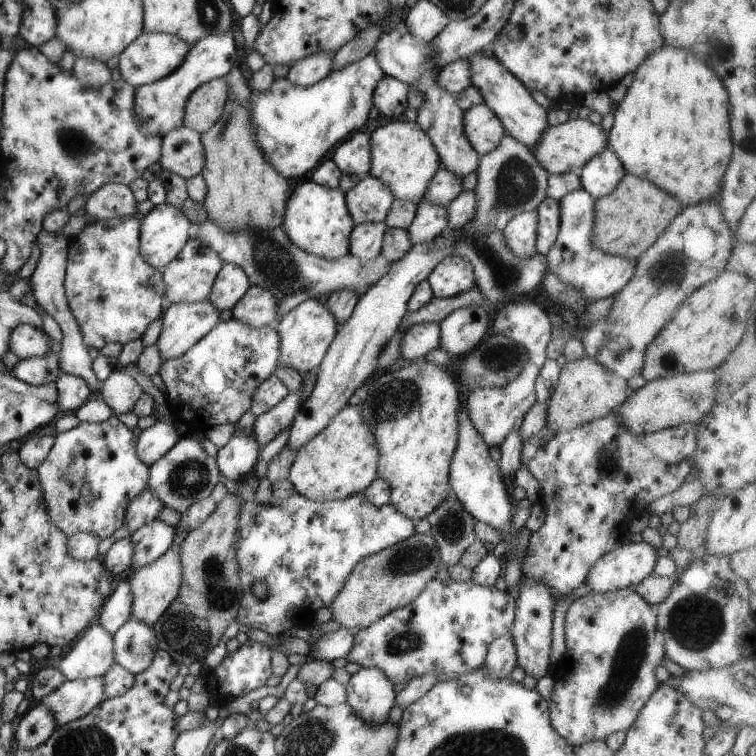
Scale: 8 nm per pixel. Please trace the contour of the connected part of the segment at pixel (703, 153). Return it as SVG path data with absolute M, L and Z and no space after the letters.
M665 44L657 52L649 55L642 64L640 64L640 67L634 73L634 82L632 82L632 86L628 88L624 100L622 100L620 104L615 104L612 111L614 115L614 126L612 126L612 130L608 132L609 148L613 152L616 152L621 163L624 164L627 173L643 177L645 180L648 180L649 183L656 184L657 187L668 192L668 195L673 195L684 208L688 205L694 205L707 199L713 199L720 195L722 181L728 172L733 152L729 103L728 90L721 77L713 70L713 68L710 68L706 62L702 62L700 57L696 56L694 52L690 52L690 49L682 49Z

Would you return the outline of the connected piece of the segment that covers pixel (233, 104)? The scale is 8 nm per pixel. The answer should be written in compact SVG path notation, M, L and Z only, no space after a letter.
M236 66L225 80L228 91L222 117L201 135L205 147L205 166L201 176L207 185L204 213L226 231L239 231L244 227L278 227L284 219L290 182L276 171L274 164L269 164L254 139L251 120L253 90L244 78L244 71Z

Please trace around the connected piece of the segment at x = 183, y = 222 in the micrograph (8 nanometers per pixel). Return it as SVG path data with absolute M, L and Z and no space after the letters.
M164 202L146 214L140 230L140 253L151 266L166 267L193 237L193 224L180 207Z

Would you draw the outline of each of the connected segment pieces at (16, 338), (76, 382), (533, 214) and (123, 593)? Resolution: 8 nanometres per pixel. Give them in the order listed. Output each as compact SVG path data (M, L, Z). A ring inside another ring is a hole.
M21 323L10 336L9 348L20 359L42 357L49 351L49 337L43 329Z
M63 373L56 381L58 390L59 411L72 414L83 406L93 394L91 385L77 375Z
M538 210L516 214L504 228L503 234L508 247L520 260L536 256L536 230L538 229Z
M128 575L115 577L118 581L116 590L105 600L97 616L100 625L113 636L132 615L133 593Z

